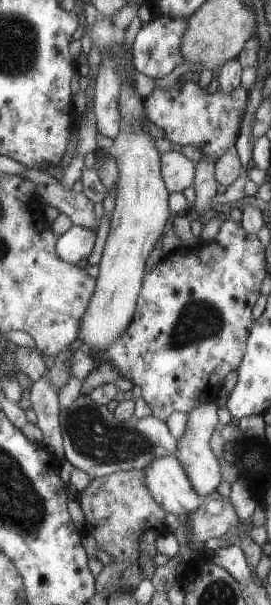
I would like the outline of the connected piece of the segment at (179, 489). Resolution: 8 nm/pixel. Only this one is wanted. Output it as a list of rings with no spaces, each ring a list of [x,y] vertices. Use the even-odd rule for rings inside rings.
[[[173,455],[154,459],[145,471],[146,489],[166,513],[190,517],[201,506],[203,497],[198,495],[188,473]]]

